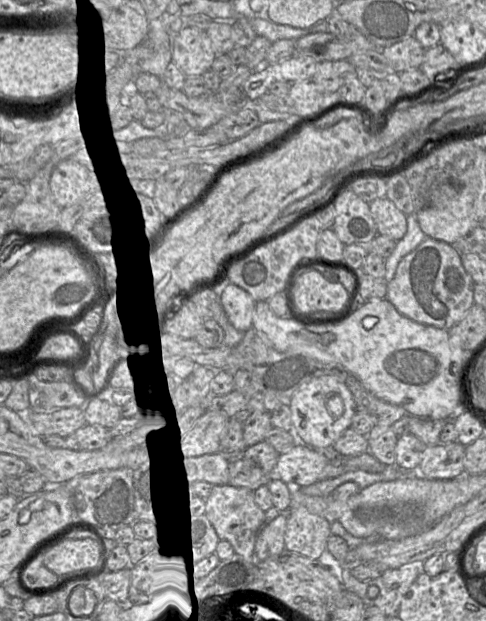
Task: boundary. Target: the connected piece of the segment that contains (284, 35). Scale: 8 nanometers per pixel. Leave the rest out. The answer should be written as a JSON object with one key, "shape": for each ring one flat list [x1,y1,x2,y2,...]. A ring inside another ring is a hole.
{"shape":[[256,16,251,19,251,24,257,35,267,38,270,42,281,39,292,39,296,41,300,37,310,33,329,32,326,20,304,29,274,23,265,16]]}

